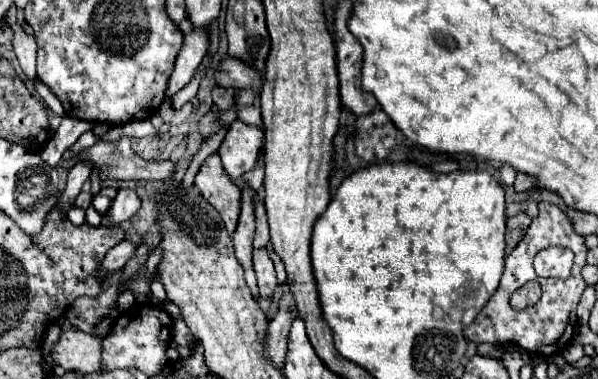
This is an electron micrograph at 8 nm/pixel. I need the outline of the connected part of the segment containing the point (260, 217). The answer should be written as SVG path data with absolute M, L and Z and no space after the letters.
M262 193L256 195L254 205L256 205L256 235L254 235L254 249L262 249L270 243L270 233L268 233L268 219L266 219L266 209L262 203Z

